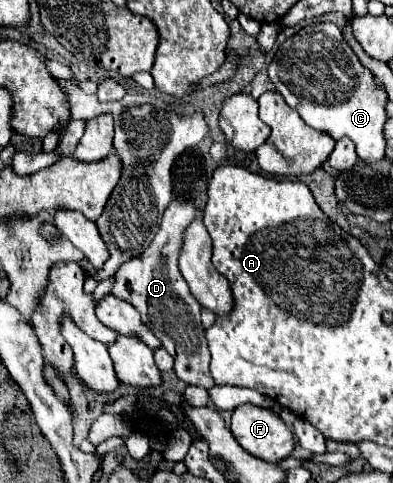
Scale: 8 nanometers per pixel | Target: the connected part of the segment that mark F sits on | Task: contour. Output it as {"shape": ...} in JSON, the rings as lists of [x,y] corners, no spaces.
{"shape":[[[239,405],[233,411],[229,429],[231,429],[233,437],[237,439],[237,443],[247,453],[251,453],[263,461],[277,463],[281,459],[287,459],[295,449],[295,435],[291,431],[291,427],[285,425],[283,419],[279,415],[275,415],[271,409],[263,409],[263,407],[255,407],[255,405]]]}

